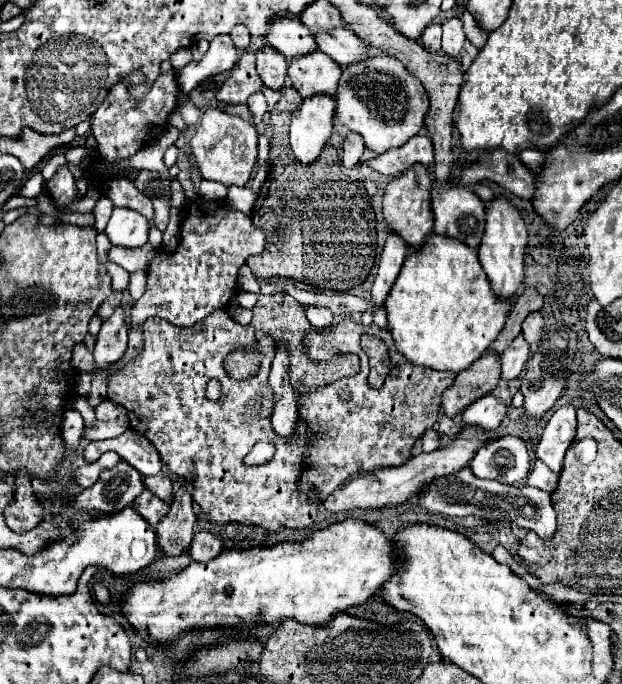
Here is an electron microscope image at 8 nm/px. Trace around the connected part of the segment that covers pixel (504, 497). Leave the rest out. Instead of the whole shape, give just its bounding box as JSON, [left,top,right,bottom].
[418,468,556,540]

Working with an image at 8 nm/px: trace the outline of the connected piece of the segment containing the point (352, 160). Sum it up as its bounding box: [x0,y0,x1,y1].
[342,132,366,168]

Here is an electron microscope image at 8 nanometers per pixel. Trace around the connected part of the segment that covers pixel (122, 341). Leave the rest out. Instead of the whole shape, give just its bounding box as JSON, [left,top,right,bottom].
[94,308,128,370]

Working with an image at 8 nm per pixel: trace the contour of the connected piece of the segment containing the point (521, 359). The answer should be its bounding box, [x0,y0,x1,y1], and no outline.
[500,336,530,380]

